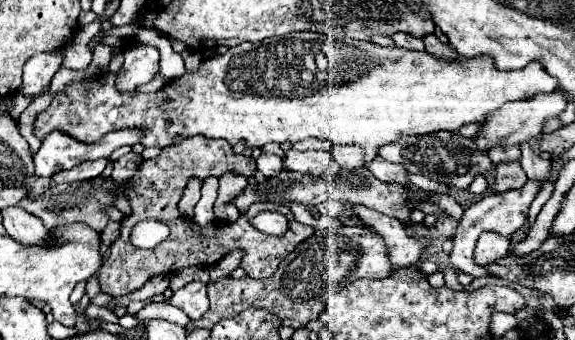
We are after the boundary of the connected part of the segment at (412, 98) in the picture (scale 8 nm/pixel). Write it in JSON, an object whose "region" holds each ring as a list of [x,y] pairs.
{"region":[[[291,32],[291,34],[281,36],[281,38],[267,38],[263,42],[243,42],[239,46],[233,46],[223,56],[215,56],[215,58],[205,60],[197,72],[185,72],[181,78],[169,82],[167,86],[163,86],[155,94],[141,94],[141,92],[119,94],[115,90],[115,74],[109,74],[109,76],[97,74],[97,76],[87,78],[83,82],[69,84],[67,90],[63,94],[55,96],[51,106],[43,114],[37,116],[35,134],[39,138],[43,138],[51,130],[63,130],[63,132],[71,134],[73,138],[77,138],[81,142],[95,142],[101,136],[105,136],[107,132],[111,132],[111,130],[143,128],[145,130],[145,138],[141,140],[141,144],[143,146],[159,146],[159,148],[165,148],[165,146],[171,146],[171,144],[177,142],[177,140],[171,140],[171,138],[187,138],[187,136],[197,136],[197,134],[203,134],[203,136],[209,136],[209,138],[225,138],[231,144],[235,144],[237,140],[247,140],[247,144],[251,148],[261,148],[267,142],[279,142],[279,144],[291,142],[291,144],[295,144],[295,142],[299,142],[303,138],[315,136],[315,138],[329,140],[331,144],[355,144],[355,146],[361,146],[365,150],[365,166],[369,166],[371,160],[377,156],[377,148],[397,140],[399,134],[423,136],[423,134],[433,134],[433,132],[439,132],[439,130],[455,132],[455,130],[463,128],[469,122],[485,122],[485,118],[491,112],[499,110],[507,102],[529,100],[531,96],[537,96],[537,94],[555,92],[557,88],[559,88],[559,82],[551,74],[547,74],[547,70],[539,62],[531,62],[531,64],[527,64],[521,70],[507,70],[505,72],[505,70],[495,68],[495,62],[491,60],[491,56],[473,56],[473,58],[457,56],[455,60],[443,60],[439,56],[431,56],[427,50],[419,52],[419,50],[407,50],[407,48],[399,48],[399,46],[377,46],[373,42],[359,42],[359,40],[331,40],[329,36],[323,36],[323,32]]]}

